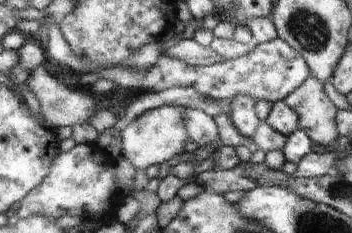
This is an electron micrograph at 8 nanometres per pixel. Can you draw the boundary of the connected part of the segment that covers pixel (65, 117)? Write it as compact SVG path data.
M44 67L31 72L25 86L32 91L41 104L43 118L53 129L59 126L74 128L79 123L86 123L97 108L97 96L91 96L90 90L69 88L55 76L49 80L49 70Z

